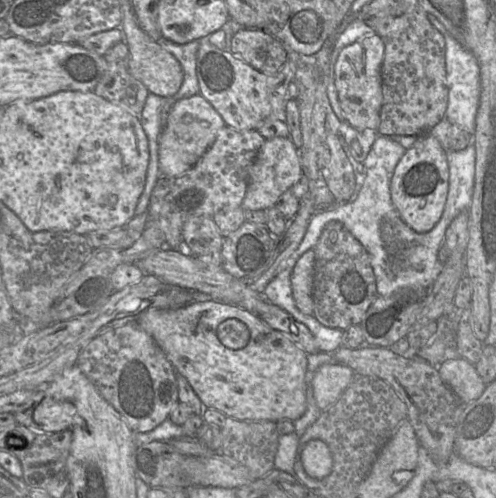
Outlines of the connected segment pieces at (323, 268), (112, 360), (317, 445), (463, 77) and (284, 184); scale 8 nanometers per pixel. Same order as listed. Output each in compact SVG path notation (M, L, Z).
M339 221L329 222L314 248L314 317L322 325L346 330L360 325L367 310L379 296L369 253Z
M127 323L126 325L108 329L102 334L92 339L88 345L80 352L77 359L77 366L83 374L94 384L101 396L109 402L113 408L123 417L125 423L129 426L133 433L147 433L154 430L163 421L169 418L172 409L179 403L178 401L178 385L176 380L176 371L169 362L161 348L155 343L153 338L141 329L136 323Z
M318 439L310 440L304 446L301 461L305 473L316 480L328 476L333 468L333 458L327 444Z
M427 13L429 22L444 36L446 81L448 86L448 104L446 119L473 135L475 117L480 100L480 69L475 55L455 40L444 25L432 14Z
M275 137L265 140L250 168L249 183L244 196L244 210L268 210L276 207L280 196L291 189L302 175L299 150L289 137Z

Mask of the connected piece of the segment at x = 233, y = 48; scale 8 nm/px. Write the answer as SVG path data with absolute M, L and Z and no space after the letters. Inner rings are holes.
M239 29L231 38L229 51L255 70L268 75L275 74L287 61L282 43L262 29Z

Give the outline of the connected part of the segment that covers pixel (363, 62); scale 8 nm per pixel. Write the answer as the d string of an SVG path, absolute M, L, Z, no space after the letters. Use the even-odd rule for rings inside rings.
M376 33L345 46L339 53L334 67L334 84L340 107L346 121L358 130L376 130L380 123L382 106L382 63L384 43Z

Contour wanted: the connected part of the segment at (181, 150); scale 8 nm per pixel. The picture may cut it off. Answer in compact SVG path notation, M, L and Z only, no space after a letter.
M199 93L176 101L170 108L166 126L158 139L160 175L177 177L191 169L214 143L224 126L221 116Z

